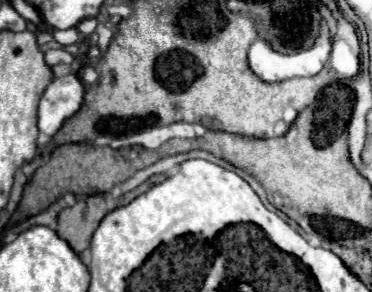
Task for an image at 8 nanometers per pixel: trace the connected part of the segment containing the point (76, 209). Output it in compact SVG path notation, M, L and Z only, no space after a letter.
M108 193L82 197L74 207L64 209L58 215L58 225L54 231L58 233L58 237L68 241L68 245L76 253L82 253L84 249L88 249L90 239L96 227L100 225L100 221L106 217L106 213L122 207L124 201L126 197L112 199Z

